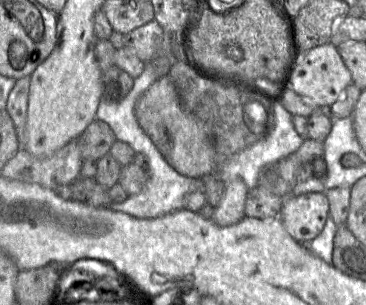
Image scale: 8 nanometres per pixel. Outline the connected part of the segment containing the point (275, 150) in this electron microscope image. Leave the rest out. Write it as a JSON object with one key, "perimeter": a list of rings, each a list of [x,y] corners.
{"perimeter":[[[280,102],[272,103],[272,106],[275,116],[275,126],[272,132],[263,140],[256,142],[239,154],[234,155],[213,173],[224,183],[241,179],[249,190],[253,189],[261,183],[262,174],[266,168],[296,152],[304,142],[304,139],[296,132],[293,126],[292,115]]]}

